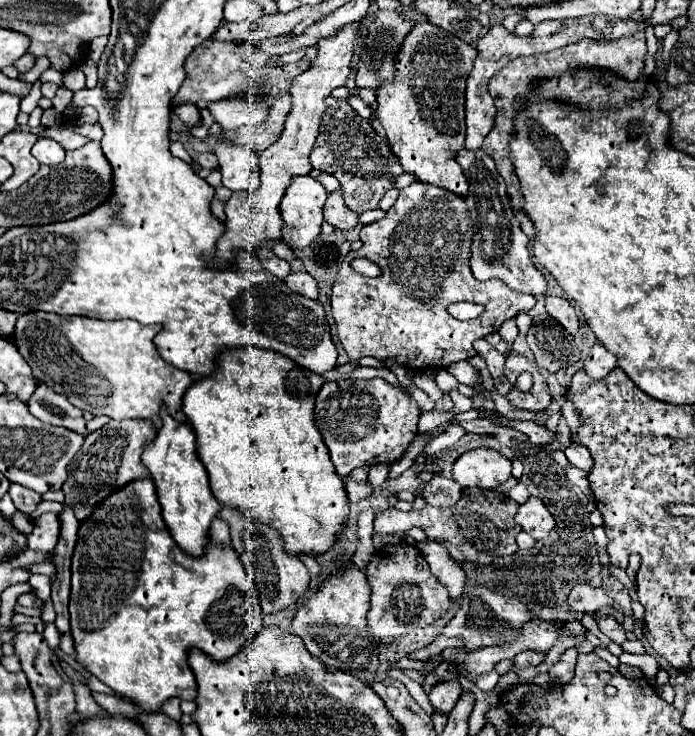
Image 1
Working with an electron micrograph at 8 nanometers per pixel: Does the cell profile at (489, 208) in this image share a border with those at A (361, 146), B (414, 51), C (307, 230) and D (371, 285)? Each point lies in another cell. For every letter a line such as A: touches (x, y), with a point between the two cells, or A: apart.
A: apart
B: touches (462, 170)
C: apart
D: touches (470, 256)

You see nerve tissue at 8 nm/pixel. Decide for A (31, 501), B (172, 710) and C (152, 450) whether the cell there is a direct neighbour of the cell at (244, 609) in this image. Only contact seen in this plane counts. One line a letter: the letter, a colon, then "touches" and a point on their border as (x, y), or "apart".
A: apart
B: touches (168, 699)
C: touches (168, 528)

